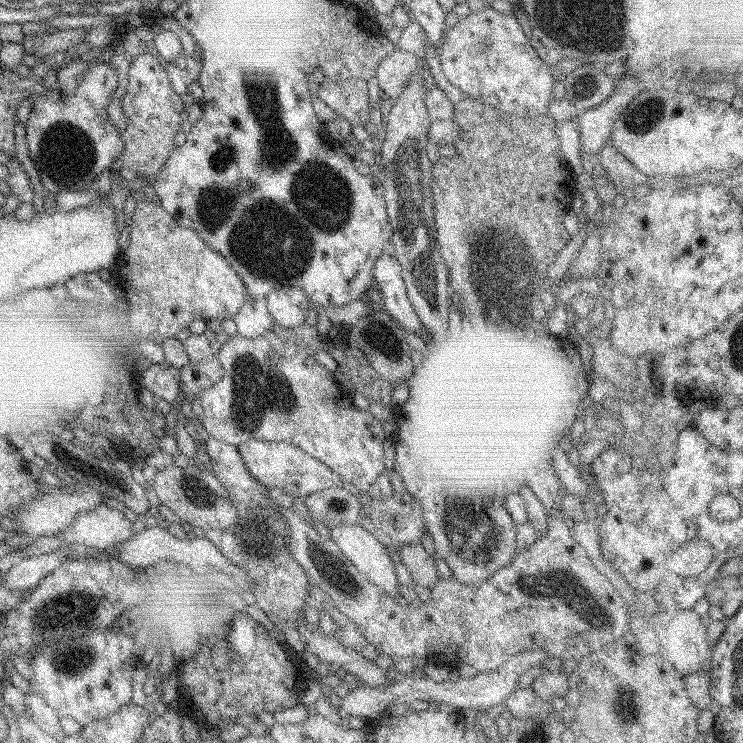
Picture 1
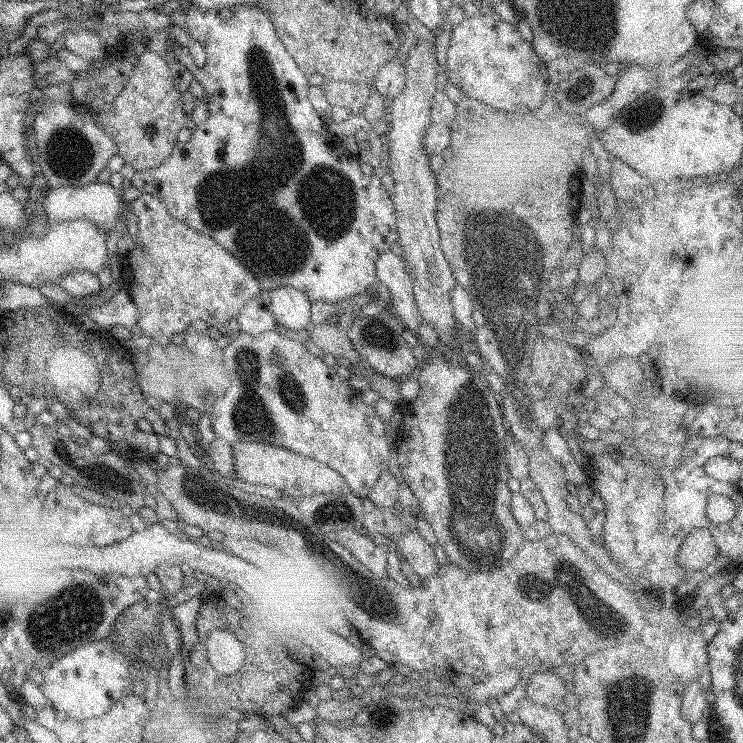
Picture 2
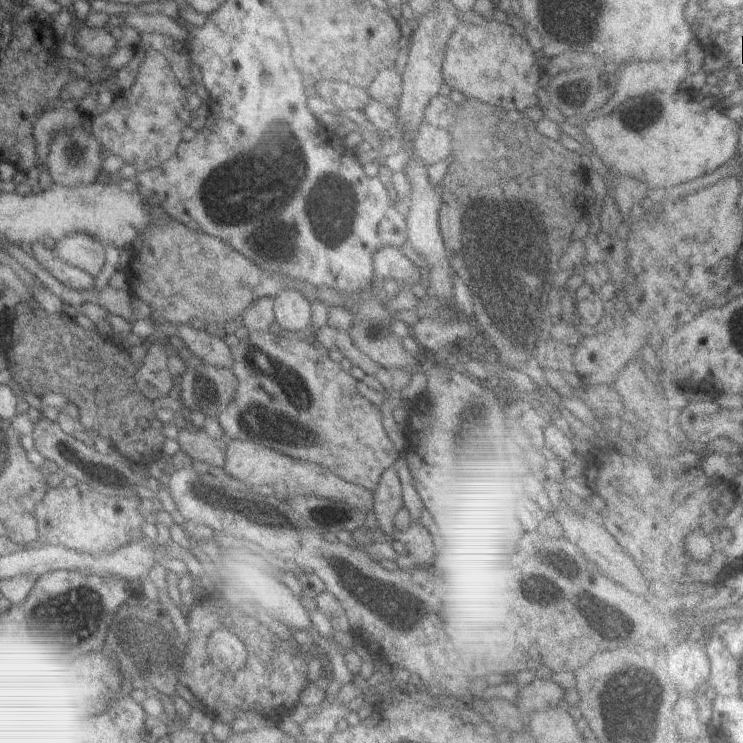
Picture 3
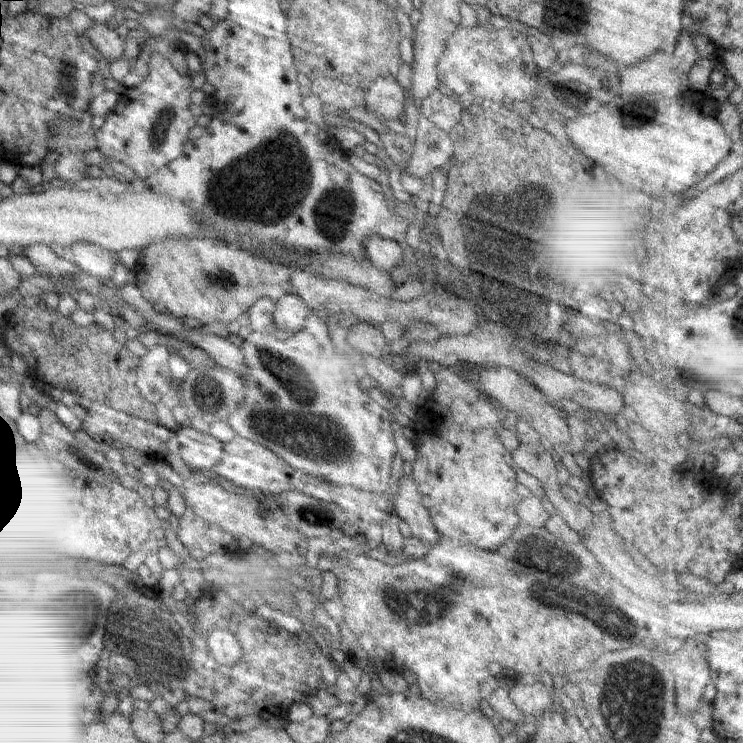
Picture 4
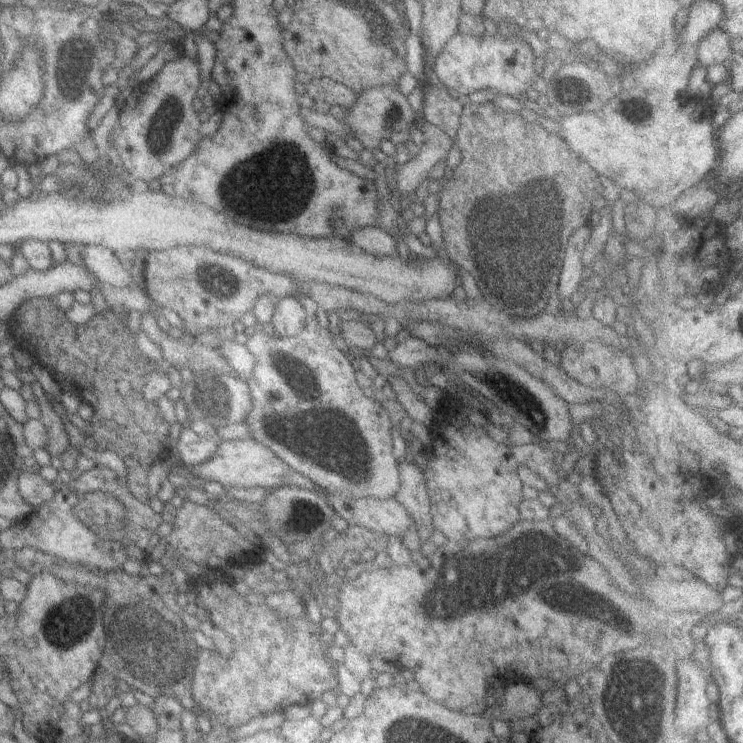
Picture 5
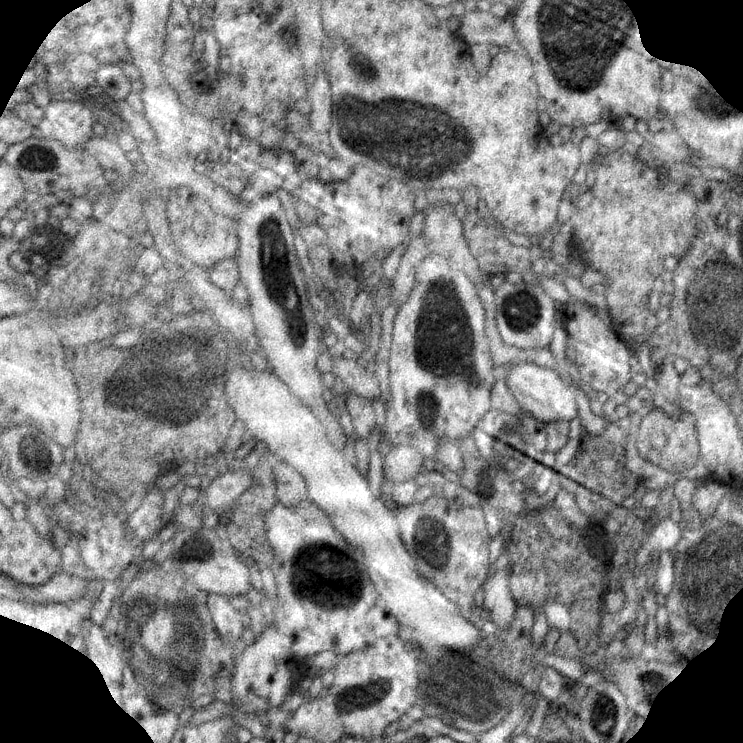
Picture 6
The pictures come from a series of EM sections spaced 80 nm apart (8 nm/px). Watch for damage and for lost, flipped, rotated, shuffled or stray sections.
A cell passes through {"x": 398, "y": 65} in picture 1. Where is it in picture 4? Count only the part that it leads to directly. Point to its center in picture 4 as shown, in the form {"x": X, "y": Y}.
{"x": 384, "y": 99}

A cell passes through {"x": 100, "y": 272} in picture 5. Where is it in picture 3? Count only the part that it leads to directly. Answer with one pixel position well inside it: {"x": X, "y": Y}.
{"x": 80, "y": 250}

